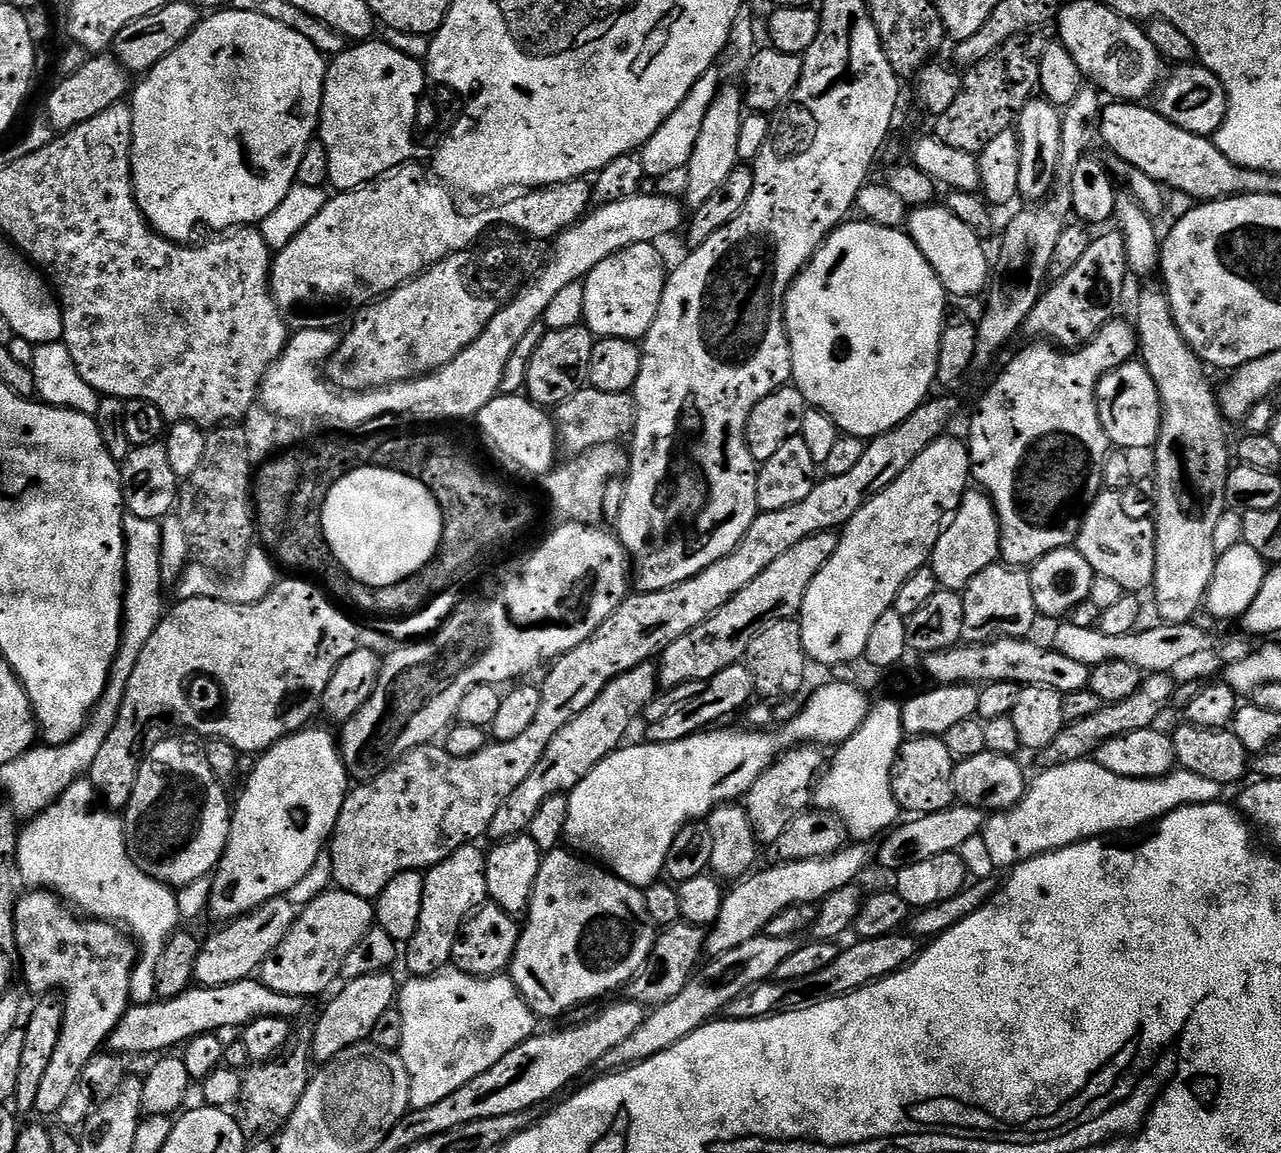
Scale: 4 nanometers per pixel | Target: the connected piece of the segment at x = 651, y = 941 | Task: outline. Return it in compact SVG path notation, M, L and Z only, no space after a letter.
M552 850L545 855L532 911L527 915L528 924L526 920L519 950L510 969L510 979L541 1017L560 1016L579 1004L600 1000L620 987L621 991L641 975L642 969L653 959L658 939L658 925L648 909L648 897L641 889L591 859L583 860L564 851Z

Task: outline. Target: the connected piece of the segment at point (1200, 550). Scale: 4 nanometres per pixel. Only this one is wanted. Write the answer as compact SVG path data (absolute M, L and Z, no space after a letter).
M1148 282L1136 300L1138 331L1138 356L1148 368L1150 378L1158 386L1164 417L1160 427L1160 438L1154 445L1156 471L1154 479L1158 490L1158 506L1154 523L1156 526L1156 612L1166 624L1186 624L1197 619L1196 615L1205 607L1205 600L1214 578L1217 562L1214 550L1214 529L1218 518L1226 511L1226 482L1230 471L1230 444L1224 414L1220 410L1217 389L1208 381L1206 365L1192 352L1192 347L1182 338L1172 317L1168 293L1159 283Z

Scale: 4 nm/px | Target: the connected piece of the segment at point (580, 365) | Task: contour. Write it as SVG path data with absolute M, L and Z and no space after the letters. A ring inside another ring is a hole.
M585 326L545 331L538 350L528 363L526 392L530 399L541 406L559 406L566 402L566 398L578 394L588 384L596 341L597 337Z

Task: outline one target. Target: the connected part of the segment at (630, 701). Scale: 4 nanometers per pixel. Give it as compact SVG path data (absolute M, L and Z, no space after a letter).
M645 662L630 668L606 685L603 692L578 718L574 718L554 736L542 762L532 771L530 778L510 794L510 798L494 816L487 830L493 841L503 842L527 833L538 818L538 812L546 801L561 794L571 793L586 779L596 766L629 739L632 723L641 719L644 707L658 694L658 668L655 663Z

